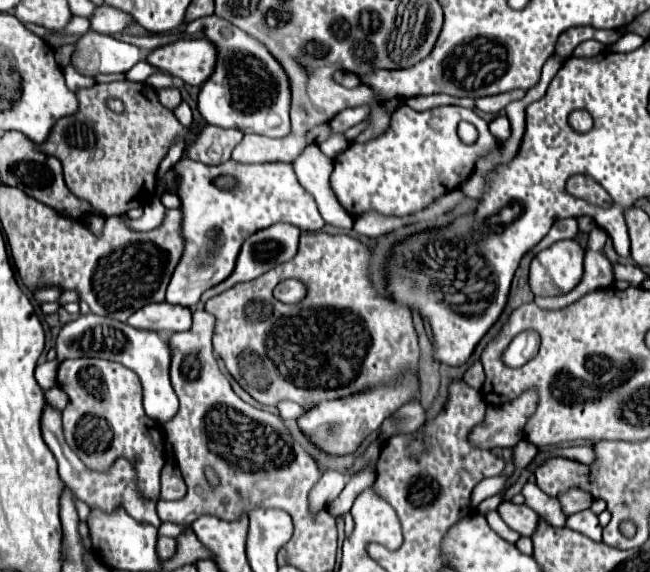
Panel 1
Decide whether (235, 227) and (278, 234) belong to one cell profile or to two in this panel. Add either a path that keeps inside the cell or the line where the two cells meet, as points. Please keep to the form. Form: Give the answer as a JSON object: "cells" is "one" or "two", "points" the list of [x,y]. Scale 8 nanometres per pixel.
{"cells":"two","points":[[200,299],[205,291],[216,287],[231,275],[242,244],[253,233],[267,227],[272,227],[280,222],[296,225],[302,232]]}

